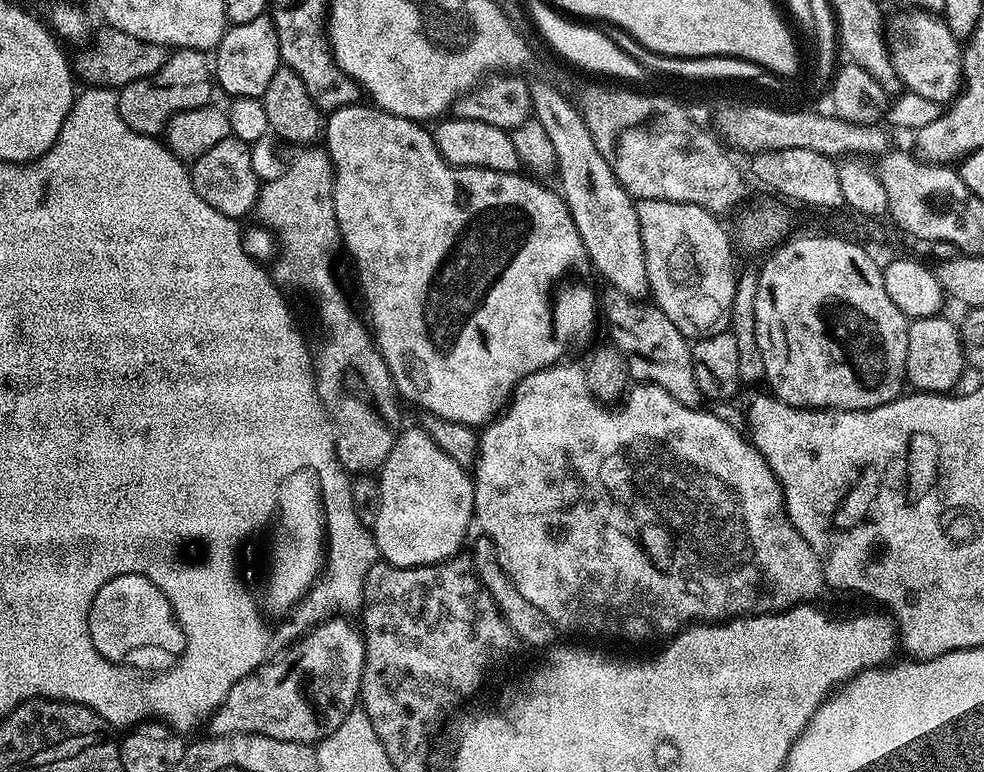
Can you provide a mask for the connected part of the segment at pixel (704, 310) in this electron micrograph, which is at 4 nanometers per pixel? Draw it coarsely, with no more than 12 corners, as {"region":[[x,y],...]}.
{"region":[[635,205],[649,293],[689,341],[729,331],[738,272],[702,206]]}

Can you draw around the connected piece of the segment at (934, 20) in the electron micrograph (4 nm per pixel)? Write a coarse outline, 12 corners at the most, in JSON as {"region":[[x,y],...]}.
{"region":[[939,15],[886,24],[901,85],[947,105],[962,87],[962,44]]}

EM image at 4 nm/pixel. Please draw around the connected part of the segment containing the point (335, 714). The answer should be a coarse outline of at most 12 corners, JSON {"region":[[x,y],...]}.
{"region":[[329,618],[207,717],[315,745],[360,694],[361,629]]}

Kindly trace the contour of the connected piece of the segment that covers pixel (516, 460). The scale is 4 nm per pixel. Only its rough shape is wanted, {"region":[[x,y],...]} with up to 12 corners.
{"region":[[579,363],[479,433],[474,520],[561,633],[819,601],[745,433]]}

